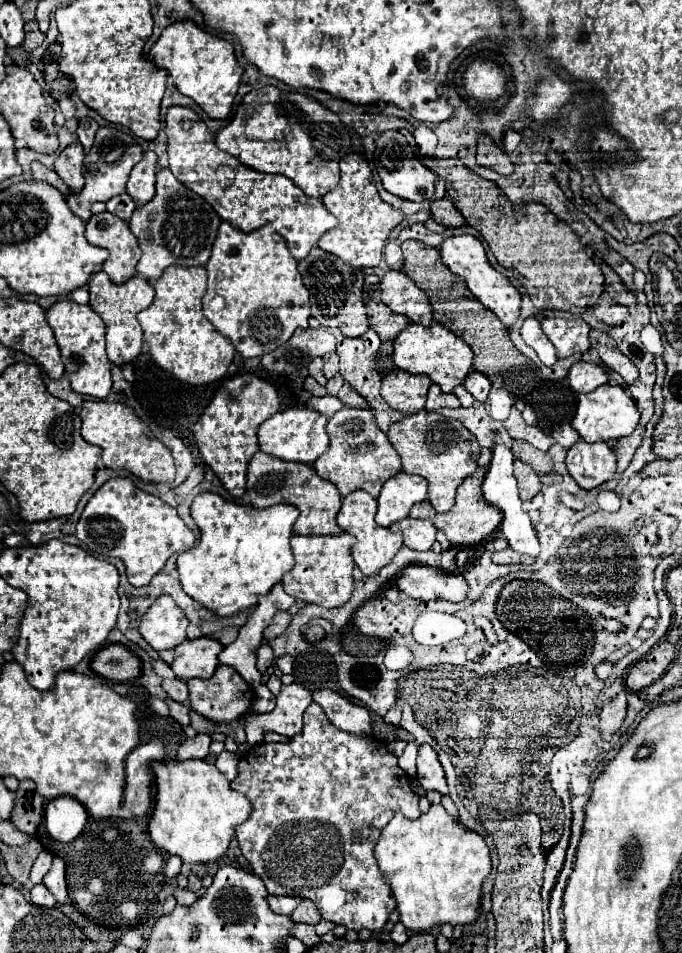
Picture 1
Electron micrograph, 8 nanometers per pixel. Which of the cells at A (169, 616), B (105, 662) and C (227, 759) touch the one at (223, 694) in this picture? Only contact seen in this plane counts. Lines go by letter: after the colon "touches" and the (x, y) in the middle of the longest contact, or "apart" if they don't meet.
A: apart
B: apart
C: apart

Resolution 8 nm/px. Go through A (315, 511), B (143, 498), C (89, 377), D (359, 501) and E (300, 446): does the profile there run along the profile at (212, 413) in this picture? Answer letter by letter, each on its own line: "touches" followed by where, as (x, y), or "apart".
A: touches (246, 471)
B: apart
C: apart
D: apart
E: touches (259, 427)

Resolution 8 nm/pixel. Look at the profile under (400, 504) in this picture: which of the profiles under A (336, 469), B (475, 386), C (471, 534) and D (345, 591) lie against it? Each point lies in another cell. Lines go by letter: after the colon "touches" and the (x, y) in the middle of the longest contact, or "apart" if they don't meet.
A: touches (386, 480)
B: apart
C: touches (415, 504)
D: apart

